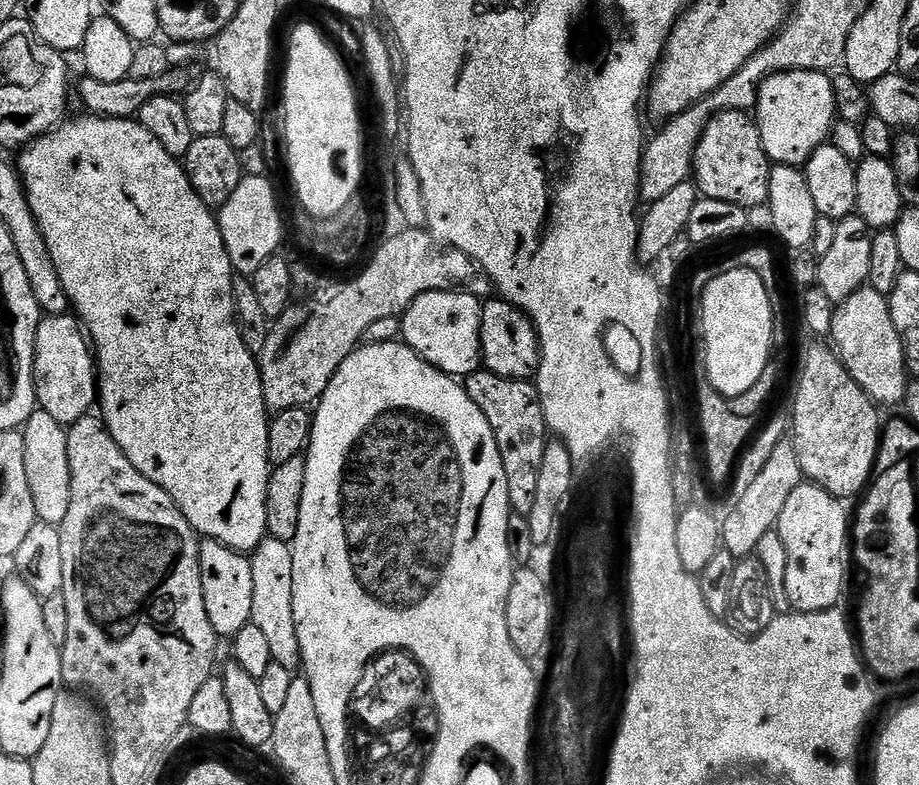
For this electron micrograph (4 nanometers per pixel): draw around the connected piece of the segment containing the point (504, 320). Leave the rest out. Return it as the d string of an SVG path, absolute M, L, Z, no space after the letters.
M503 298L485 299L480 313L480 354L483 367L502 378L532 380L540 369L540 339L530 317Z

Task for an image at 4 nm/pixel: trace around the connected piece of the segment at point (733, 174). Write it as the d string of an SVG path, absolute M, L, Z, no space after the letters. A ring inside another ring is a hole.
M717 112L706 126L692 159L692 176L703 199L734 202L734 206L749 210L767 205L772 170L758 126L748 112Z

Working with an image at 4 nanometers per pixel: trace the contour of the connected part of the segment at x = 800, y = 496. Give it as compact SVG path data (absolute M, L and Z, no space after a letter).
M802 482L794 490L794 494L790 494L782 514L778 518L775 531L781 536L785 542L786 554L788 555L788 565L786 566L785 586L787 593L787 603L798 612L825 612L831 608L837 607L844 596L844 583L848 580L848 560L850 564L850 512L847 512L845 501L840 500L837 496L831 496L824 488L819 488L817 484L811 482Z

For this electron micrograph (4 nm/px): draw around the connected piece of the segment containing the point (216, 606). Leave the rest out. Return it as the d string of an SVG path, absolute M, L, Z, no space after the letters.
M207 538L200 540L200 573L202 574L202 599L206 602L206 615L210 617L210 626L214 626L217 637L231 638L242 630L242 626L251 624L254 610L254 583L250 559L245 553L235 552L222 542Z

